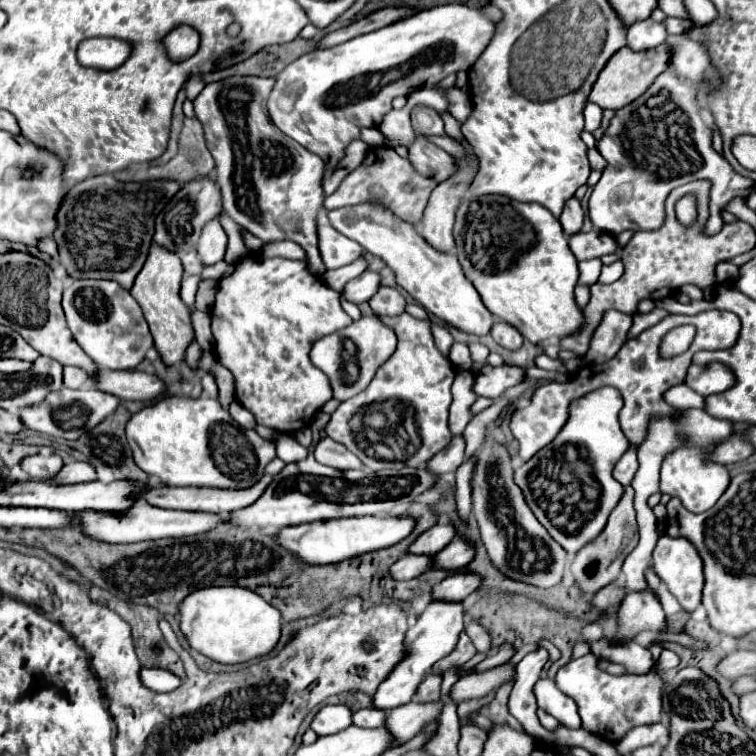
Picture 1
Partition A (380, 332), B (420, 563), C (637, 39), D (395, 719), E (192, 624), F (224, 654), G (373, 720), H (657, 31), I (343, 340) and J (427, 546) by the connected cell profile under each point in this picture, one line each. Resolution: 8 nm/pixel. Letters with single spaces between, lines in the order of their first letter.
A I
B
C H
D
E F
G
J

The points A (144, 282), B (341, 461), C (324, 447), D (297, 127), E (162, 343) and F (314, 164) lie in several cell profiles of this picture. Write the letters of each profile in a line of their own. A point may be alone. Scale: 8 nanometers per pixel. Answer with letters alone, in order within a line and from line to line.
A E
B C
D
F

